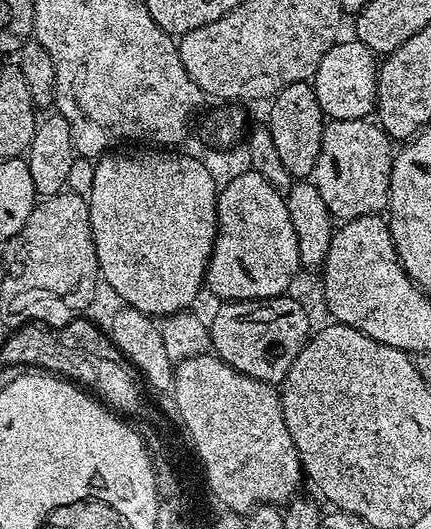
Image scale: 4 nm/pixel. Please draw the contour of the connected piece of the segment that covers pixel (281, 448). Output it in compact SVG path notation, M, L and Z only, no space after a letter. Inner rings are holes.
M211 351L186 357L174 366L174 370L175 409L179 412L182 428L190 426L195 434L195 441L207 461L215 493L237 509L252 504L278 506L292 500L300 492L299 484L305 481L305 474L293 435L289 435L289 427L285 427L280 394L276 390L274 393L268 382L258 381L229 367Z

